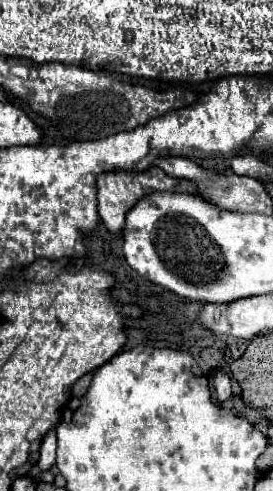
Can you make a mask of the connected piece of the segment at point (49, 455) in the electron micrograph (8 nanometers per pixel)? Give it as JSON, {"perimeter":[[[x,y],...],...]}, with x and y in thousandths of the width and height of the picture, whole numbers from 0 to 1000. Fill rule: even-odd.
{"perimeter":[[[179,876],[172,888],[158,892],[158,904],[150,904],[150,925],[143,925],[143,953],[150,957],[179,957],[201,945],[201,908],[209,908],[201,876]]]}

